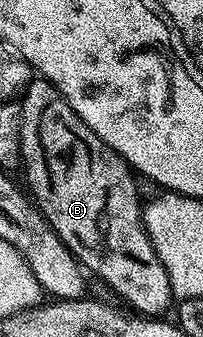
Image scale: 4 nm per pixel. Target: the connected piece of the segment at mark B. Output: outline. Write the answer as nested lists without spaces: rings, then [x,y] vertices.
[[[30,80],[20,100],[26,104],[24,137],[41,147],[49,175],[49,184],[37,184],[31,191],[46,222],[73,252],[82,269],[89,274],[94,272],[119,299],[130,304],[134,313],[157,318],[168,308],[170,311],[175,300],[173,287],[145,229],[143,203],[136,193],[137,176],[133,169],[71,110],[50,80]]]

